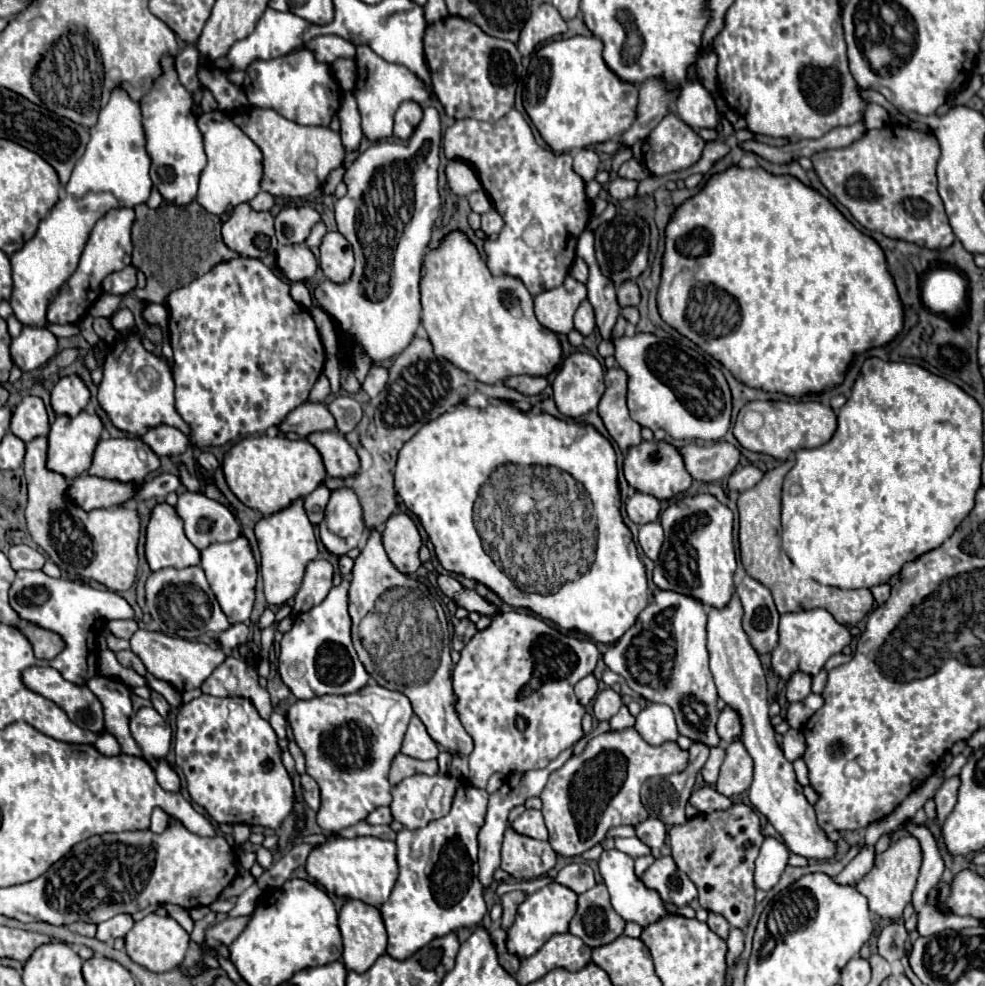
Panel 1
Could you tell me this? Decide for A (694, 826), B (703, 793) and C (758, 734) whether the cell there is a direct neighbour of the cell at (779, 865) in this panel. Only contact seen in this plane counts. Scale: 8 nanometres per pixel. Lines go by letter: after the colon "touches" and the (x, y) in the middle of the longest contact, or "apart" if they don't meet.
A: touches (754, 863)
B: apart
C: touches (785, 844)

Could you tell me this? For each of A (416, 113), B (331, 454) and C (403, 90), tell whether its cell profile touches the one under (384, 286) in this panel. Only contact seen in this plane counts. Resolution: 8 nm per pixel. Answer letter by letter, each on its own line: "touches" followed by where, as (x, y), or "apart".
A: touches (413, 131)
B: apart
C: touches (382, 138)

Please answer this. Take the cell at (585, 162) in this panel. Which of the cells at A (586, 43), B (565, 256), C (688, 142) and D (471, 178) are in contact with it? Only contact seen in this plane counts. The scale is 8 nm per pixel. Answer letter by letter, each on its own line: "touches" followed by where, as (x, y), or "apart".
A: touches (580, 149)
B: touches (575, 171)
C: apart
D: apart

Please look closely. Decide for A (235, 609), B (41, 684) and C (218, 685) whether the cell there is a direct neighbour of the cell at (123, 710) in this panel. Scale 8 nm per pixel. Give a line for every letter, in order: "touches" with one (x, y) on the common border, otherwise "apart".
A: apart
B: touches (100, 703)
C: apart

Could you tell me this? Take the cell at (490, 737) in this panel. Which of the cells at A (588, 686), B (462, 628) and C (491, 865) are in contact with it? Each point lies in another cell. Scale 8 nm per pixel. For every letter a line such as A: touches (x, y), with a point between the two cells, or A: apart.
A: touches (574, 692)
B: touches (468, 641)
C: touches (539, 768)

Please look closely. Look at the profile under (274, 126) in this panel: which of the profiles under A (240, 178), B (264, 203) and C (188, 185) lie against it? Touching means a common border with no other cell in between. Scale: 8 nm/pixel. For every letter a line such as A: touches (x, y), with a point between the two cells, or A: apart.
A: touches (255, 144)
B: touches (269, 193)
C: apart

